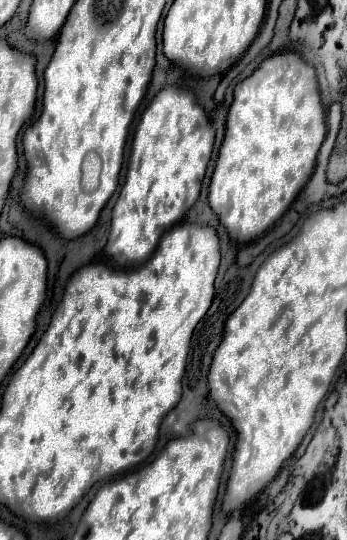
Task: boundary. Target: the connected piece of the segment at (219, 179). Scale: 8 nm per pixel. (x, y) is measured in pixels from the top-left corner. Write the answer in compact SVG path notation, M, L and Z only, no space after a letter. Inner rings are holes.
M276 53L236 85L230 131L226 119L226 135L208 195L212 211L234 241L258 239L286 213L308 183L324 137L326 121L316 73L300 55Z

